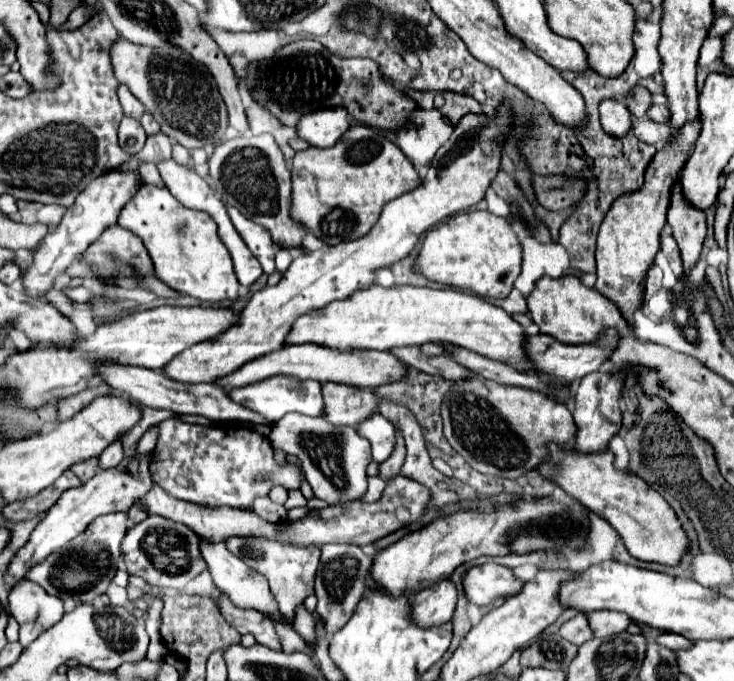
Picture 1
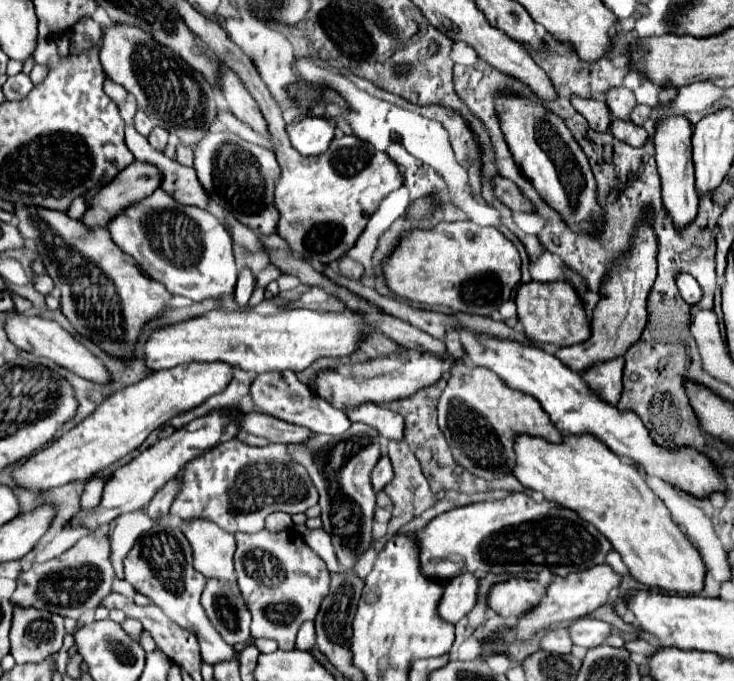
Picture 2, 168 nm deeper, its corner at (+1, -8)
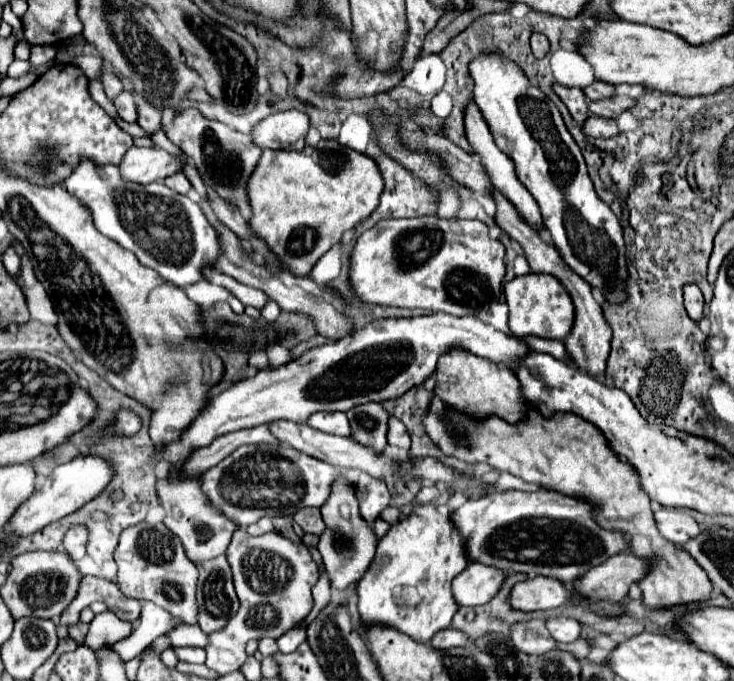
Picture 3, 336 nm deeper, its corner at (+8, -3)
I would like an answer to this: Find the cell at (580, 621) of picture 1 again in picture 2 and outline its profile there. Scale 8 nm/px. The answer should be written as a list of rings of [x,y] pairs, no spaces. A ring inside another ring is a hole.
[[[557,627],[557,629],[549,629],[541,643],[539,643],[539,649],[541,651],[547,651],[547,653],[557,653],[557,655],[565,655],[565,653],[571,653],[573,649],[573,643],[569,639],[569,633],[565,627]]]

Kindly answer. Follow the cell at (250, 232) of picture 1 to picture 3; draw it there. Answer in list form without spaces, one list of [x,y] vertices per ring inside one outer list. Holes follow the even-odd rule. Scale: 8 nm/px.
[[[268,298],[266,304],[268,304],[268,306],[264,306],[264,310],[262,310],[262,318],[264,318],[268,324],[274,324],[276,318],[278,318],[278,314],[280,314],[280,308],[278,308],[278,304],[276,304],[272,298]]]

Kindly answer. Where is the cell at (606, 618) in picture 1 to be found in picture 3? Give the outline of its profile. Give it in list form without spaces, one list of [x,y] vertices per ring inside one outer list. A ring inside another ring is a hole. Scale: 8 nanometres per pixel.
[[[566,616],[550,618],[550,620],[546,620],[546,626],[548,626],[552,638],[556,638],[558,642],[576,642],[582,632],[582,624],[574,618],[566,618]]]

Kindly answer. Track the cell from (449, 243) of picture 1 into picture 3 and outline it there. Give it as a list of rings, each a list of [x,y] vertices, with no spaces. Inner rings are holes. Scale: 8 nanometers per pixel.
[[[438,216],[378,222],[358,238],[352,250],[350,282],[360,300],[368,304],[424,308],[452,316],[474,316],[488,312],[490,304],[500,298],[502,280],[506,274],[506,248],[500,240],[490,238],[488,232],[488,226],[480,220],[442,220]]]

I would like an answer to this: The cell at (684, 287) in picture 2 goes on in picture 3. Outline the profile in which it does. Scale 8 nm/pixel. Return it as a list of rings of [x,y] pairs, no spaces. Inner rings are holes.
[[[696,284],[684,286],[684,304],[686,304],[686,312],[690,314],[690,318],[694,322],[698,322],[700,314],[704,312],[704,298],[702,298],[702,292]]]

